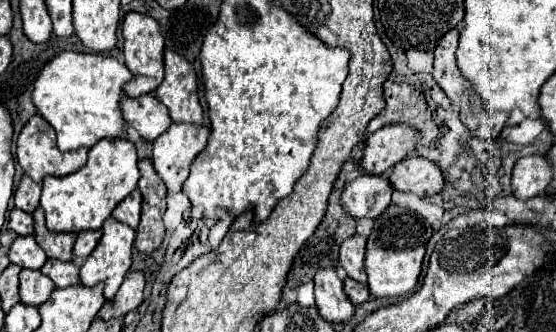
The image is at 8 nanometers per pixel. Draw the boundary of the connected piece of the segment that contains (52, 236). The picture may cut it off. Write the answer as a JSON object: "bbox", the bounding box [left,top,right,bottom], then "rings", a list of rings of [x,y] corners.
{"bbox":[32,208,76,262],"rings":[[[36,208],[32,212],[32,216],[34,216],[34,222],[36,222],[34,238],[44,248],[48,258],[58,258],[58,260],[64,260],[64,262],[72,260],[72,246],[74,246],[76,234],[74,232],[50,232],[46,228],[42,208]]]}

